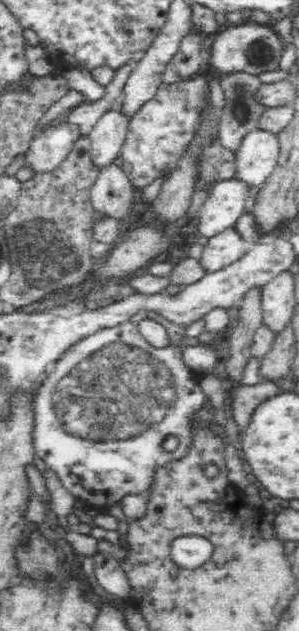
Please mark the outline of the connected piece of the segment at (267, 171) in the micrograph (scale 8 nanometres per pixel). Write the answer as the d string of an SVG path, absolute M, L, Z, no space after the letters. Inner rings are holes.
M260 128L250 131L235 152L236 177L250 187L261 187L274 172L279 155L279 137L275 133Z

